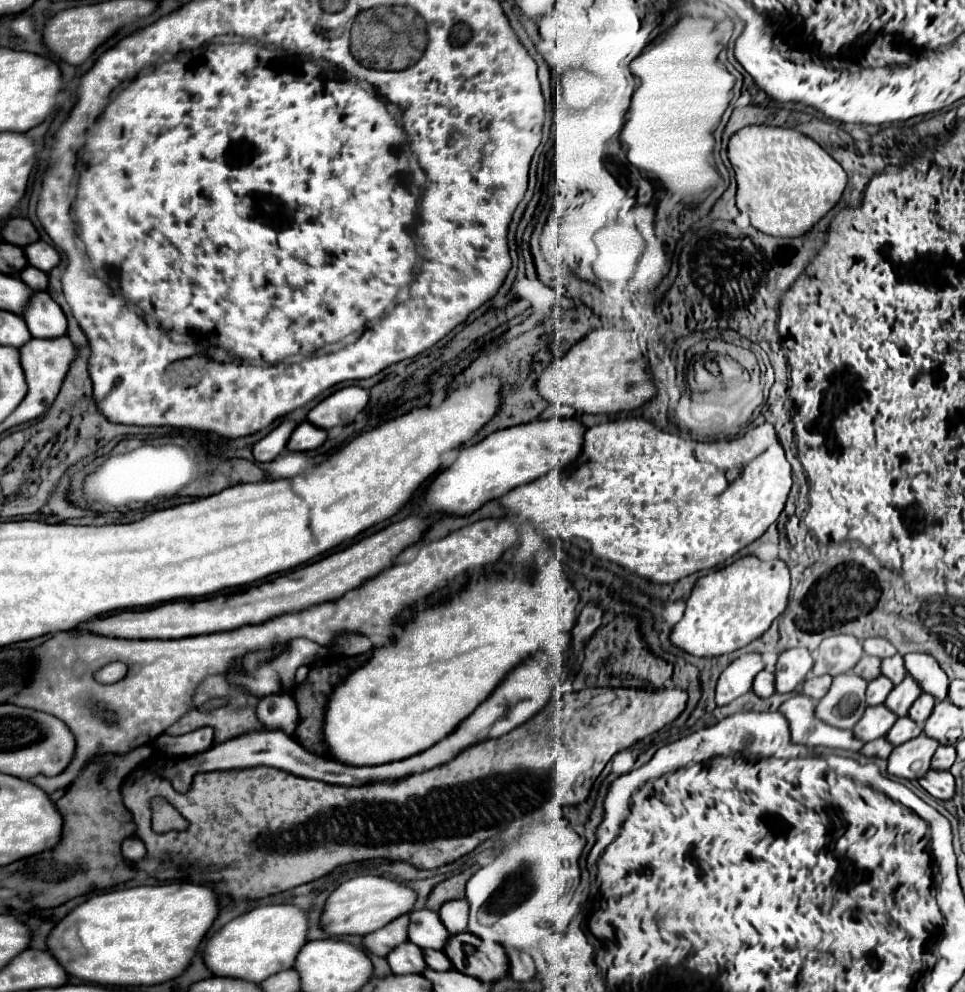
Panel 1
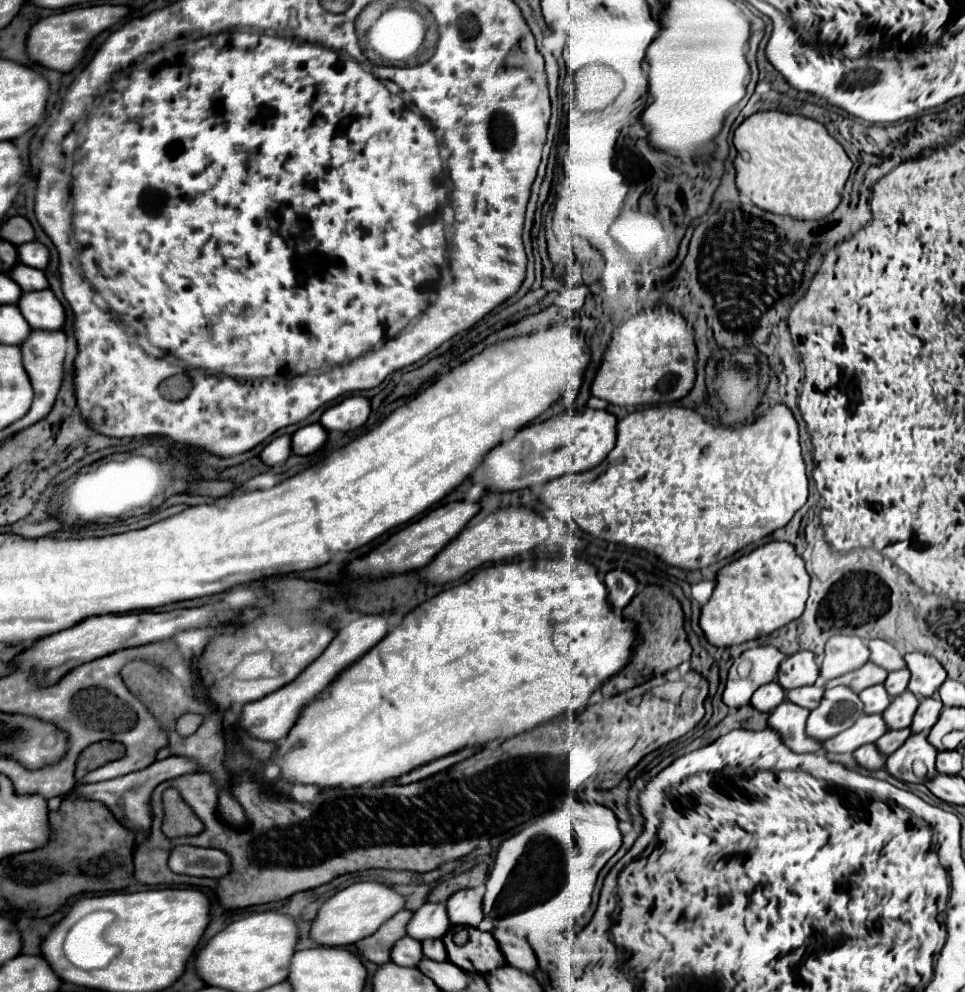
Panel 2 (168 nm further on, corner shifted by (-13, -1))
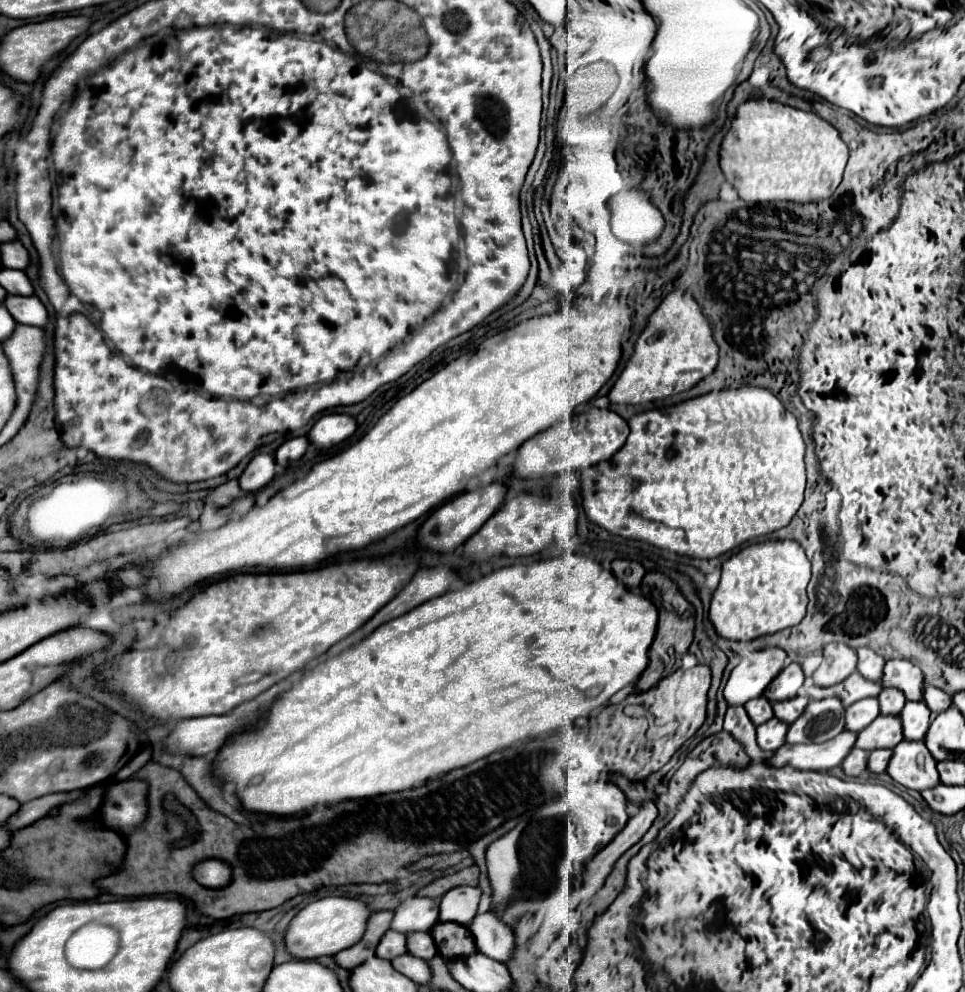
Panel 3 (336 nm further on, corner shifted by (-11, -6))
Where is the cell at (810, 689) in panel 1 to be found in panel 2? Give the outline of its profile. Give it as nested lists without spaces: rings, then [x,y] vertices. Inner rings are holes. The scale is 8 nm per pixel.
[[[812,684],[812,686],[802,686],[802,688],[786,692],[786,698],[796,706],[802,706],[806,710],[814,710],[820,704],[822,694],[824,694],[824,686]]]

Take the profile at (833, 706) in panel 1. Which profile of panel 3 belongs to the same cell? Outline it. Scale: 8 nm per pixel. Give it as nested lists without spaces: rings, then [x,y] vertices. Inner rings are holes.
[[[840,699],[810,701],[806,711],[790,725],[788,743],[824,743],[844,731],[846,707]]]

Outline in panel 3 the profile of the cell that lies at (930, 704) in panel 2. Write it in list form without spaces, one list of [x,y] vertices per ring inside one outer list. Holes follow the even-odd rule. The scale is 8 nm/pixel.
[[[908,701],[900,713],[902,719],[902,727],[904,727],[904,739],[910,741],[920,741],[924,739],[928,727],[930,727],[930,709],[926,707],[926,703],[916,703],[916,701]]]

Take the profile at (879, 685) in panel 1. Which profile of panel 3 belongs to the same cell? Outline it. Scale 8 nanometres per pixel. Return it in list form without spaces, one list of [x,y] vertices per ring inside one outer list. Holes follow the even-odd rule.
[[[866,697],[858,703],[852,703],[846,709],[846,729],[848,731],[862,731],[880,715],[880,705],[876,697]]]

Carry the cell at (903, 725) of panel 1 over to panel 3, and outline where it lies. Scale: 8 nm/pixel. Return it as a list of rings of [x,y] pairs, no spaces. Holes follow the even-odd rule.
[[[876,749],[868,757],[868,771],[872,773],[882,773],[888,767],[888,761],[892,757],[892,749]]]

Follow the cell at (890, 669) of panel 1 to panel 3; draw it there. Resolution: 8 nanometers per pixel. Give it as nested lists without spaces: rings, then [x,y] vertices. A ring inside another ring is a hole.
[[[884,687],[882,693],[878,695],[878,701],[882,715],[898,715],[906,703],[902,691],[898,691],[896,687]]]

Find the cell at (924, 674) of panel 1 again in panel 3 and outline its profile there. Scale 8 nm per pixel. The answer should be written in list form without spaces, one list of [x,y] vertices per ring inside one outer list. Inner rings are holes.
[[[890,659],[884,667],[882,685],[898,687],[910,701],[924,699],[924,673],[908,659]]]

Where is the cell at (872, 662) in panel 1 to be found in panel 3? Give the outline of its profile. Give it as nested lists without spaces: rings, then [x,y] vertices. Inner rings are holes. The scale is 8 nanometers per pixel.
[[[858,671],[852,673],[850,677],[846,677],[842,683],[832,685],[832,687],[818,687],[818,685],[806,687],[808,697],[812,697],[812,699],[840,697],[844,707],[848,707],[854,701],[860,701],[864,697],[878,697],[880,691],[882,691],[882,685],[878,681],[870,681],[864,675],[860,675]]]

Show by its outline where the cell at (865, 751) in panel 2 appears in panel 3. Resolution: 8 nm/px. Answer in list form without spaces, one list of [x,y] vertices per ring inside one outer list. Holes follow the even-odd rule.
[[[852,749],[850,755],[844,759],[842,769],[848,777],[860,777],[868,769],[868,751],[864,749]]]

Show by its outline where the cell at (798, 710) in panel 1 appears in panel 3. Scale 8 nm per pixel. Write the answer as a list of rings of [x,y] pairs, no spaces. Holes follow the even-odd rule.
[[[778,717],[770,719],[768,723],[762,723],[756,727],[758,731],[758,747],[762,751],[776,751],[778,747],[782,747],[786,743],[786,733],[788,733],[788,727],[784,721],[780,721]]]

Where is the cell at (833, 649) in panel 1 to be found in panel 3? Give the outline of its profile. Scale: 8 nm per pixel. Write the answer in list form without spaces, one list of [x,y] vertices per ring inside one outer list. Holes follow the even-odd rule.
[[[828,643],[824,647],[824,661],[814,671],[812,679],[816,685],[830,687],[852,675],[856,671],[856,663],[858,655],[852,647],[848,647],[846,643]]]

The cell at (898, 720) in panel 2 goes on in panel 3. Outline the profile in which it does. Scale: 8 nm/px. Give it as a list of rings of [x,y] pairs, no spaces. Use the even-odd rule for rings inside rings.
[[[880,715],[870,723],[870,727],[862,729],[856,739],[856,747],[874,751],[874,749],[894,749],[900,741],[904,739],[902,735],[902,721],[898,715]]]

